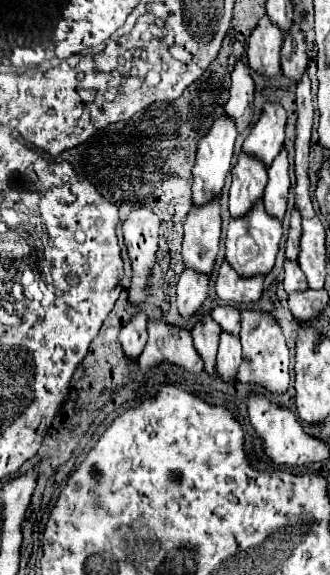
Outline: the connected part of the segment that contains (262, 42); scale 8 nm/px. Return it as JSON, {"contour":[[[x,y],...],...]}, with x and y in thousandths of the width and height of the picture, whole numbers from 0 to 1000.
{"contour":[[[788,30],[776,50],[752,64],[752,113],[758,120],[836,134],[848,127],[848,82],[861,57],[818,37],[818,30]]]}

